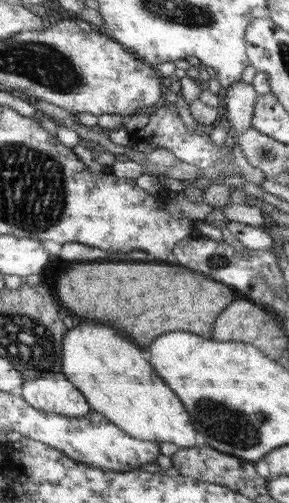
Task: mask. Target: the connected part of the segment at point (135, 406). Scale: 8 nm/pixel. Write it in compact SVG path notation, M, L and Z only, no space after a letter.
M82 322L68 332L63 342L63 374L84 394L91 407L104 414L112 423L120 426L128 435L148 442L172 442L180 449L196 447L198 440L191 413L180 398L168 387L156 369L148 362L150 352L144 354L140 346L122 338L112 326Z

